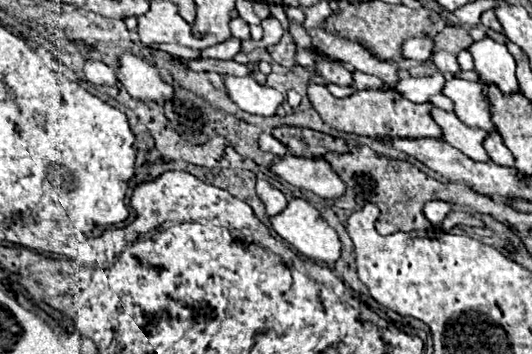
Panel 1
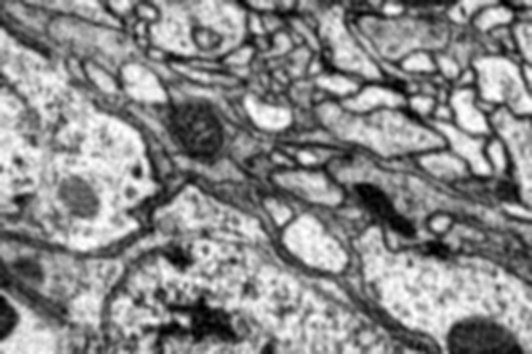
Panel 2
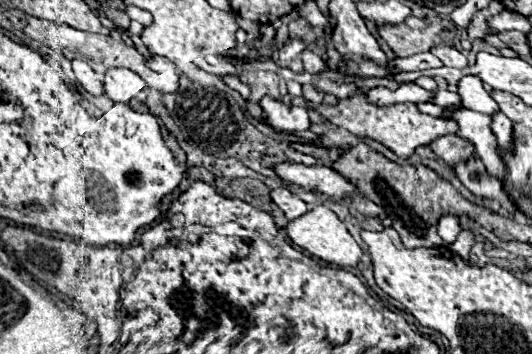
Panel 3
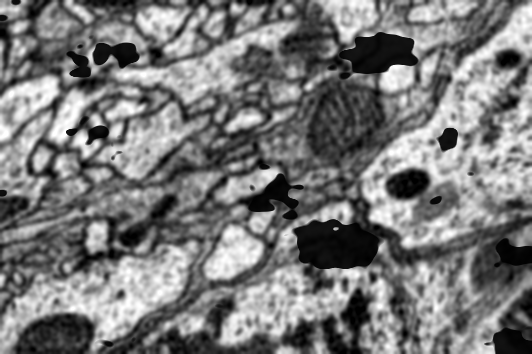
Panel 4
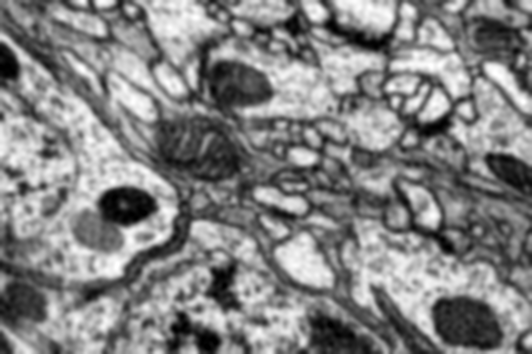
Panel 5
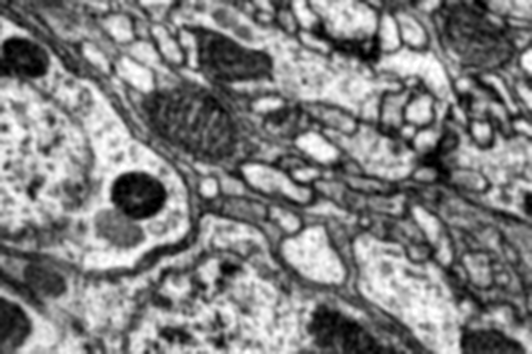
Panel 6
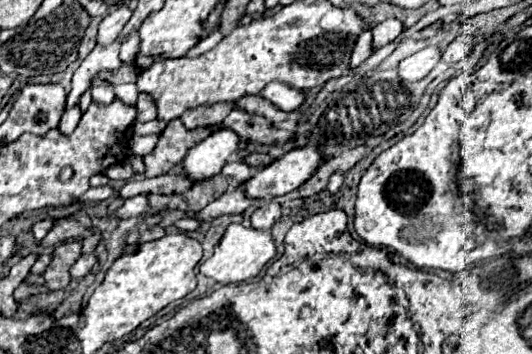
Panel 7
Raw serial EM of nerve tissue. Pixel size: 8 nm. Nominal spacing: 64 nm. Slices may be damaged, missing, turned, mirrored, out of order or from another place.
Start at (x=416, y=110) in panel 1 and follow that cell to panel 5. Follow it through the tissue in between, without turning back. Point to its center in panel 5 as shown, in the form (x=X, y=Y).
(x=368, y=123)

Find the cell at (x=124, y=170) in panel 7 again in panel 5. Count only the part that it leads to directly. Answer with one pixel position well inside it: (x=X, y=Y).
(x=412, y=138)

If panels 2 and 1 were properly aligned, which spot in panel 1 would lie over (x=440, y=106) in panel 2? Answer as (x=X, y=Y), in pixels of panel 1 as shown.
(x=431, y=93)

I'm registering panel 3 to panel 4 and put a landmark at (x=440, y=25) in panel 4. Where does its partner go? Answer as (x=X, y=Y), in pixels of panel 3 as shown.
(x=65, y=30)

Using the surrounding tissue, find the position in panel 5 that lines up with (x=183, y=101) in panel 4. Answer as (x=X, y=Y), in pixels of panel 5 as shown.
(x=339, y=87)

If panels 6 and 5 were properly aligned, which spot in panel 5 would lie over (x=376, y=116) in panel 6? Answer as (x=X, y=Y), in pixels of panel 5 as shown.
(x=360, y=94)

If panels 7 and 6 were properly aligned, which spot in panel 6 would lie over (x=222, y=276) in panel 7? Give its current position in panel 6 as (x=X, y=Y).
(x=328, y=280)

